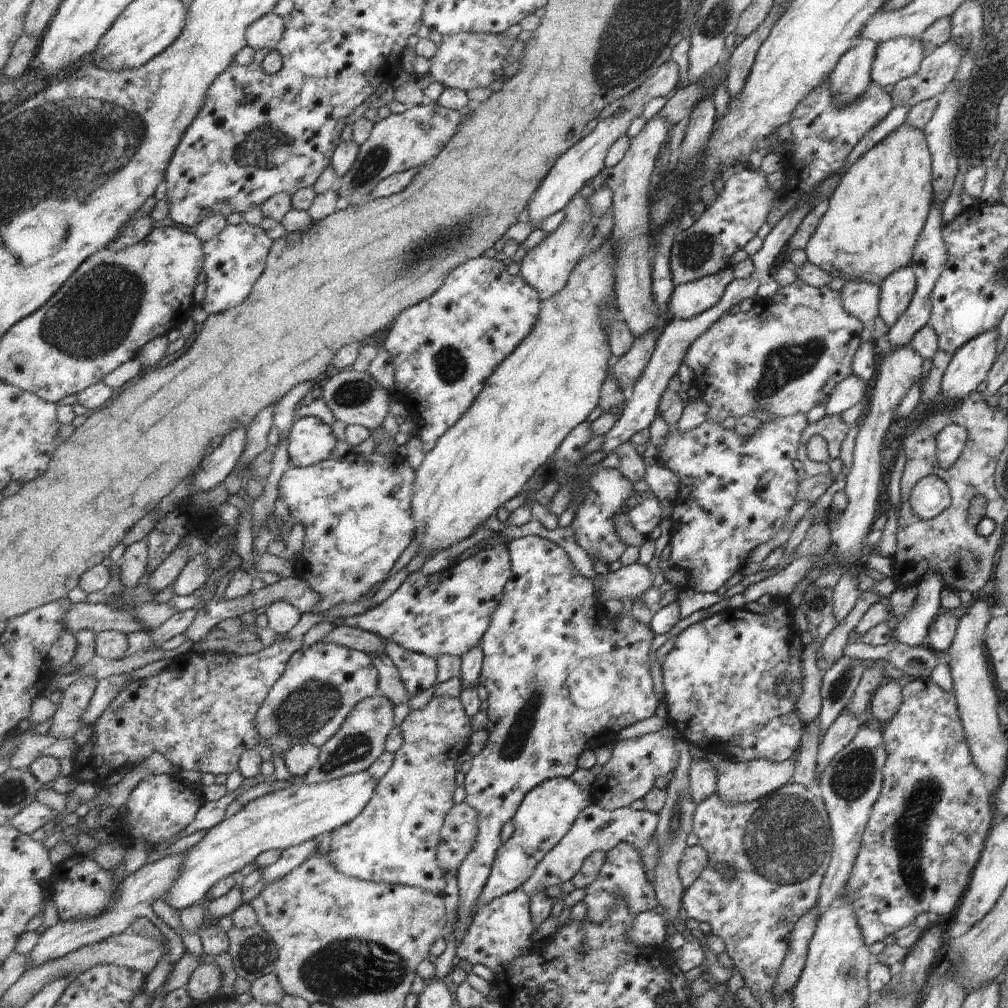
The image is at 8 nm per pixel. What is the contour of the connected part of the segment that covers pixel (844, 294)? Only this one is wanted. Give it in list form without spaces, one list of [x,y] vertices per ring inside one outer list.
[[[849,280],[839,291],[841,306],[859,322],[871,322],[878,316],[879,287],[871,282]]]

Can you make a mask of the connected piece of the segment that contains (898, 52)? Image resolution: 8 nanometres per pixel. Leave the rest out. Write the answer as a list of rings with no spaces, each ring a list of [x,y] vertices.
[[[900,37],[879,43],[871,64],[871,81],[881,88],[895,85],[915,75],[923,58],[919,39]]]

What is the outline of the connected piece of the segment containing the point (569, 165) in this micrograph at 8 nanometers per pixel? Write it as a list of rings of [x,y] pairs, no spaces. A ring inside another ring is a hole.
[[[671,60],[663,64],[661,69],[652,78],[649,78],[637,91],[629,95],[629,98],[624,100],[623,107],[617,110],[611,117],[599,122],[596,128],[585,136],[580,143],[573,146],[564,156],[561,156],[561,159],[555,164],[553,170],[549,172],[536,195],[532,198],[532,203],[526,209],[529,218],[528,223],[533,228],[539,229],[541,222],[545,218],[549,218],[555,212],[564,210],[575,196],[585,191],[585,184],[595,178],[597,174],[600,175],[603,168],[606,168],[605,160],[609,150],[611,150],[611,146],[621,136],[627,134],[627,130],[629,130],[629,126],[633,124],[635,118],[643,116],[645,106],[653,98],[657,98],[657,96],[667,100],[669,94],[677,88],[677,84],[679,84],[679,66],[677,66],[677,62]]]

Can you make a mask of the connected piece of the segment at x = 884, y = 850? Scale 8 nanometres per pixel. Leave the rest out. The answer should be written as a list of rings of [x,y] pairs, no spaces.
[[[923,677],[903,681],[901,683],[900,694],[902,702],[899,704],[895,716],[880,728],[882,746],[886,755],[881,770],[882,782],[880,792],[873,806],[871,806],[864,832],[860,837],[859,849],[857,850],[849,879],[842,889],[843,896],[853,900],[853,904],[849,904],[849,906],[853,910],[853,916],[857,918],[857,926],[861,930],[861,938],[863,938],[863,942],[865,942],[867,947],[875,942],[883,941],[885,936],[889,936],[889,934],[911,925],[921,913],[931,912],[941,916],[942,919],[949,918],[951,910],[959,904],[963,892],[969,886],[970,875],[973,868],[978,864],[984,839],[987,837],[987,830],[993,824],[991,822],[991,814],[989,813],[990,784],[986,778],[981,776],[981,772],[977,772],[977,768],[973,766],[973,762],[969,758],[969,752],[967,746],[965,746],[959,714],[952,692],[944,692],[931,678]]]

